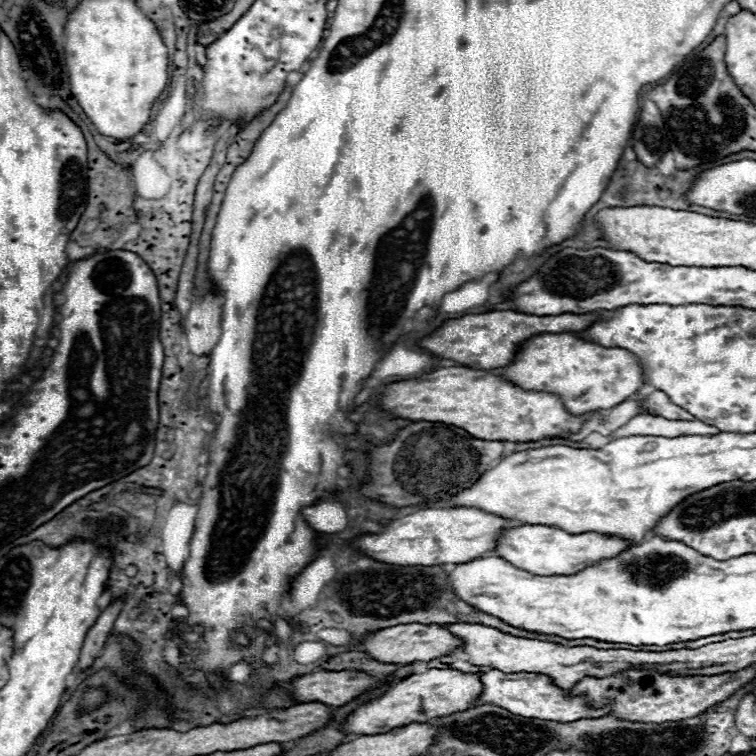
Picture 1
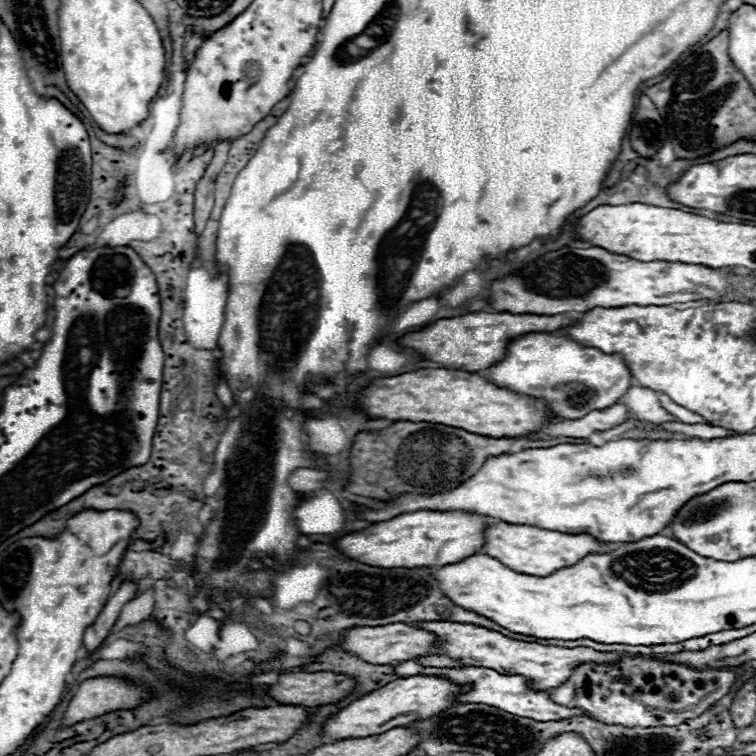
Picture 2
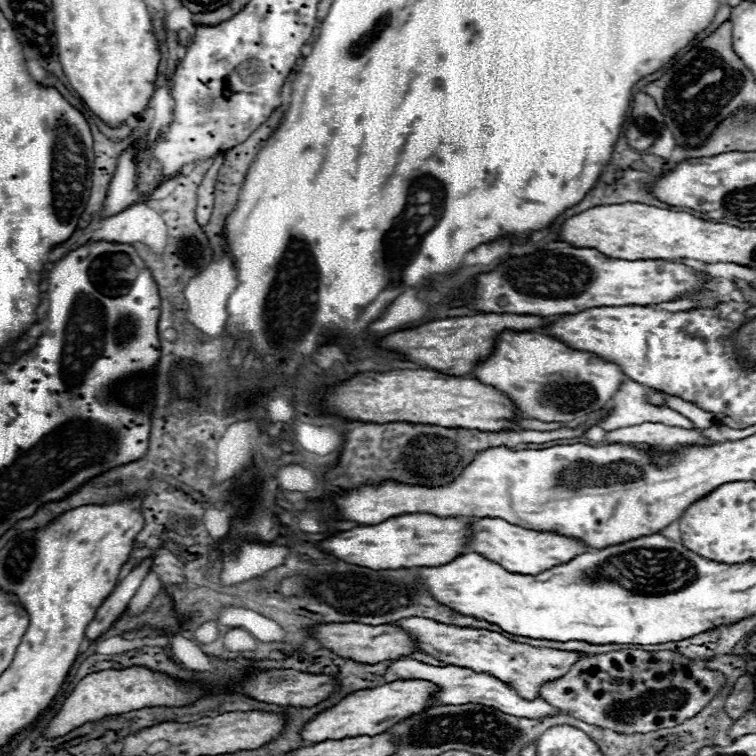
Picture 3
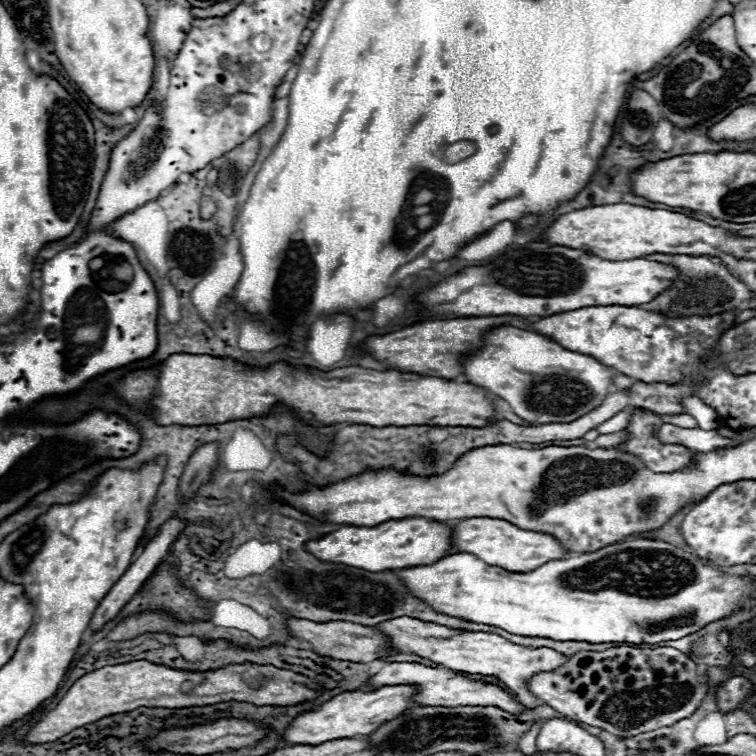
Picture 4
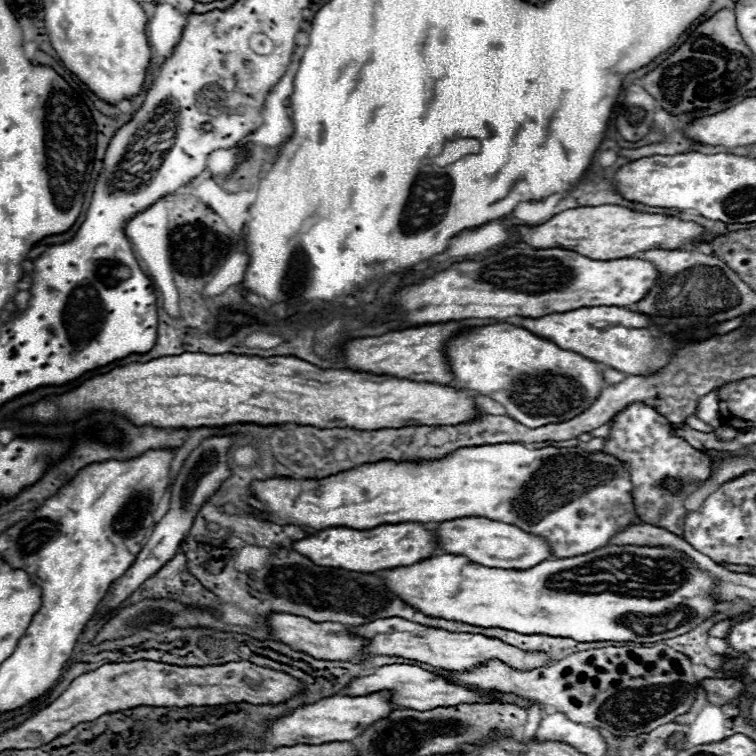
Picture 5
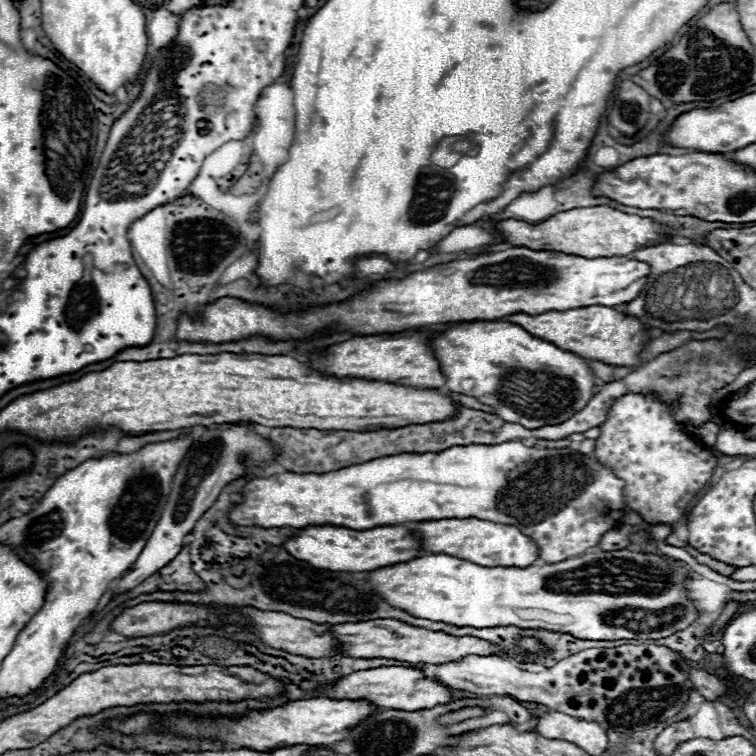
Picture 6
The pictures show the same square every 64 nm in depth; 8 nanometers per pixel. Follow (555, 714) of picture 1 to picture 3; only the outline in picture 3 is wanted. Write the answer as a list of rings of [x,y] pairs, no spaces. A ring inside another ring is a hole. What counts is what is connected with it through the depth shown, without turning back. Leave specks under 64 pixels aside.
[[[396,660],[386,668],[384,682],[396,682],[396,680],[428,680],[436,684],[440,690],[434,694],[434,700],[438,704],[446,706],[460,706],[460,704],[482,704],[498,708],[504,714],[518,716],[518,718],[542,718],[546,714],[560,714],[554,706],[544,702],[542,698],[536,700],[522,700],[516,690],[512,690],[508,684],[500,682],[498,678],[490,674],[478,674],[468,668],[456,668],[456,666],[428,666],[418,660]]]

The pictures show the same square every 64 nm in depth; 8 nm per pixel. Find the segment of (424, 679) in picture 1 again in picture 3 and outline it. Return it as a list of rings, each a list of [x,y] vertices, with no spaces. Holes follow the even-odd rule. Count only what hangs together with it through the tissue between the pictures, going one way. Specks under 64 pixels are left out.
[[[400,680],[392,684],[384,684],[378,688],[368,690],[356,690],[348,696],[344,696],[334,706],[326,708],[312,720],[308,720],[300,732],[304,742],[316,744],[324,740],[336,740],[336,738],[352,738],[352,734],[380,734],[392,722],[400,722],[400,718],[408,718],[408,714],[418,714],[420,710],[426,710],[430,706],[436,706],[432,702],[432,692],[436,686],[424,680]]]

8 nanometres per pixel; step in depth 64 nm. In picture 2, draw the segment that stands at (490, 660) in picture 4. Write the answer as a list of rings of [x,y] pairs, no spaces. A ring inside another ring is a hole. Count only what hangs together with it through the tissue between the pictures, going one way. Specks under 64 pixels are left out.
[[[414,622],[418,628],[436,634],[436,654],[448,656],[458,660],[464,666],[476,668],[490,668],[502,676],[524,676],[528,682],[534,684],[534,690],[550,690],[560,682],[568,680],[568,674],[580,662],[614,662],[616,658],[624,656],[624,652],[594,652],[590,648],[558,648],[558,646],[542,646],[536,642],[522,642],[506,638],[500,632],[480,628],[474,624],[458,624],[458,622]]]

